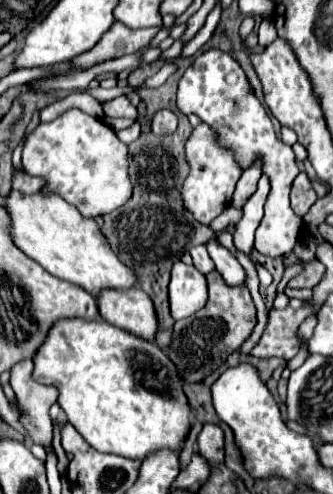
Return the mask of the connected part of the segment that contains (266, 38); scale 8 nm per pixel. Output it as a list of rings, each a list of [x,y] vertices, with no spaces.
[[[268,18],[262,20],[262,24],[258,28],[258,38],[260,38],[258,40],[260,46],[268,46],[272,40],[276,40],[276,28],[274,28],[272,20],[268,20]]]

